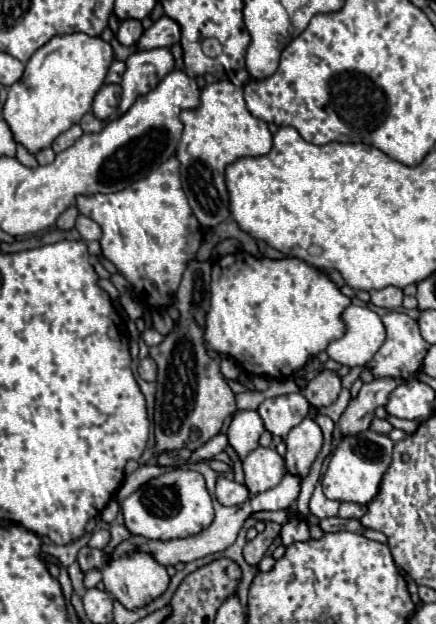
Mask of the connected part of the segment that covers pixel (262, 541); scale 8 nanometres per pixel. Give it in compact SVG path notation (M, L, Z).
M266 522L266 530L260 532L254 540L246 542L244 546L244 560L250 564L250 566L258 566L258 562L262 560L264 552L268 550L268 546L272 544L272 540L278 536L280 532L280 524L276 522Z

